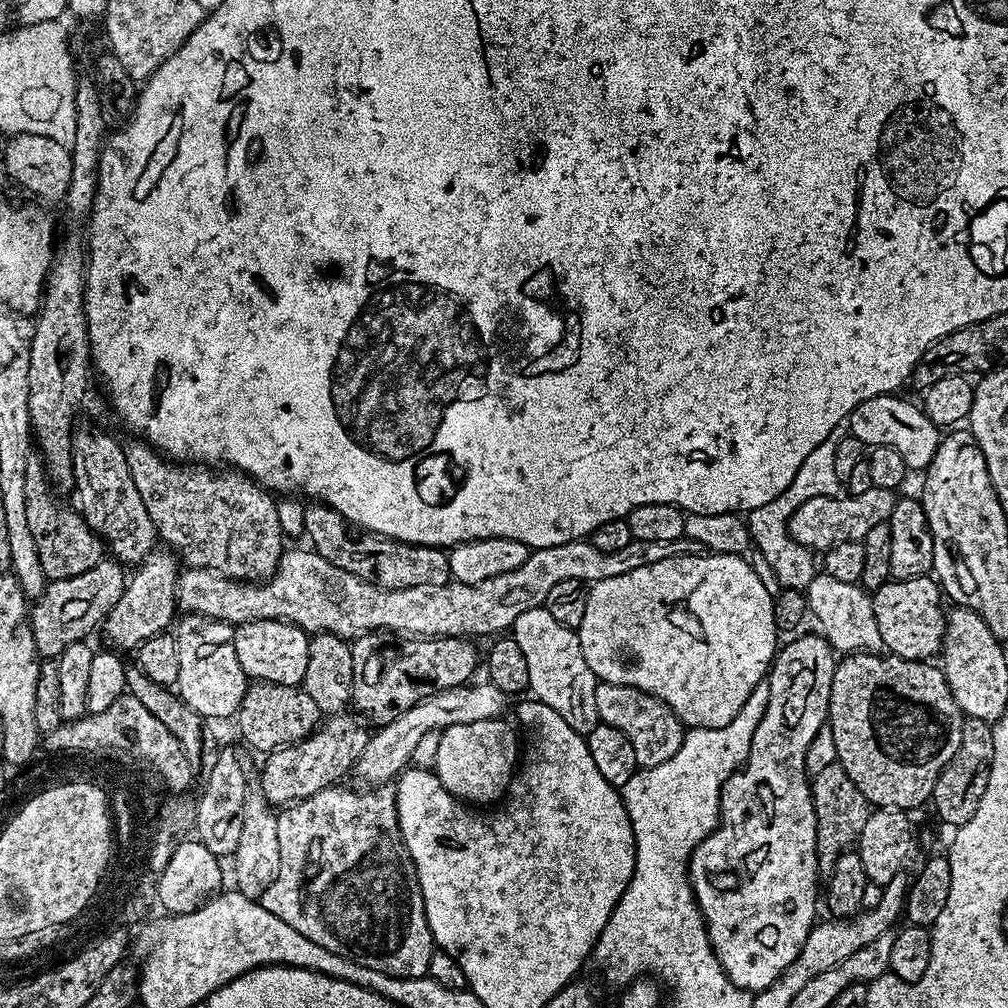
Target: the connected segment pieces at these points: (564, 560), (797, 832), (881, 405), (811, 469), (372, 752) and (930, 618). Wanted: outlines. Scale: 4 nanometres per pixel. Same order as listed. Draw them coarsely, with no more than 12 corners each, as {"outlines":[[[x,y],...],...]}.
{"outlines":[[[699,545],[533,549],[485,582],[386,591],[315,549],[277,564],[279,619],[347,640],[499,635],[562,581]],[[777,651],[720,822],[688,857],[708,940],[763,992],[817,923],[810,742],[838,663]],[[900,394],[863,400],[846,428],[924,470],[942,432]],[[832,431],[794,482],[747,513],[751,543],[779,587],[805,591],[813,551],[794,542],[788,520],[812,498],[839,495]],[[487,682],[433,692],[369,735],[354,776],[399,777],[427,732],[494,719],[506,703]],[[931,575],[871,593],[884,648],[931,661],[946,608]]]}

